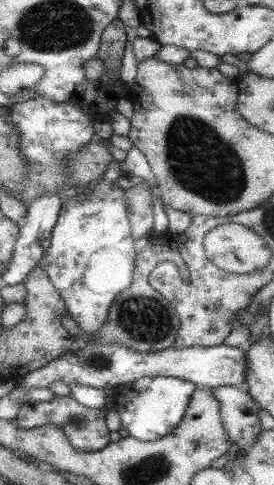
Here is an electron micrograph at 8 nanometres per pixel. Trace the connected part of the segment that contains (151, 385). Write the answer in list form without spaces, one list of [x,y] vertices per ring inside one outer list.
[[[143,376],[122,386],[113,387],[106,396],[106,403],[108,409],[115,409],[119,413],[121,428],[127,431],[129,437],[143,442],[153,442],[165,438],[165,436],[171,434],[171,431],[179,427],[194,389],[195,385],[190,380],[177,379],[175,376]]]

